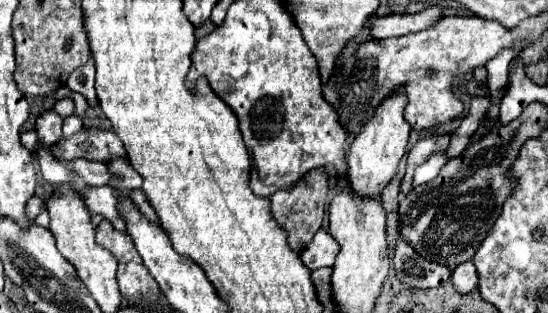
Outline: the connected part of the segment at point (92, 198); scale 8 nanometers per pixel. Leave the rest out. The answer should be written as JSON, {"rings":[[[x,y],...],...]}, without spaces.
{"rings":[[[100,186],[100,188],[88,188],[84,192],[84,202],[92,214],[100,214],[106,220],[114,224],[116,230],[126,230],[124,228],[124,218],[116,210],[116,194],[112,192],[110,186]]]}

